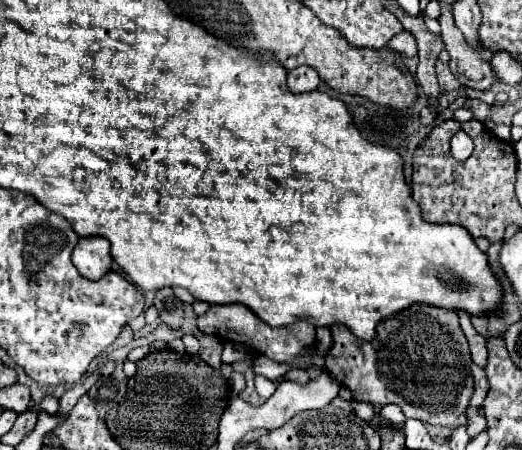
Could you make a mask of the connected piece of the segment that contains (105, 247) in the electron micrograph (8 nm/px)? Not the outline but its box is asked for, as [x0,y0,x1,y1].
[73,236,111,280]

